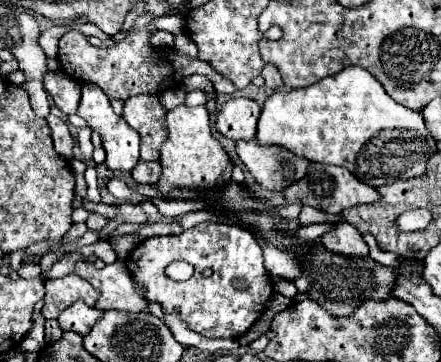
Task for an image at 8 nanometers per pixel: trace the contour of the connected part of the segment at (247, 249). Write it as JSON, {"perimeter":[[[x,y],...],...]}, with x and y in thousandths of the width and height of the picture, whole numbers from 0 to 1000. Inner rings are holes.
{"perimeter":[[[460,613],[420,635],[406,652],[333,657],[315,669],[283,718],[302,773],[320,785],[329,823],[365,845],[370,867],[406,862],[410,884],[447,923],[469,934],[542,934],[551,928],[596,867],[619,785],[596,735],[592,680],[565,635],[542,624],[510,624]],[[392,718],[420,718],[442,740],[442,757],[420,779],[397,779],[374,757],[374,740]],[[478,740],[483,757],[460,768],[460,746]],[[528,768],[556,768],[560,801],[528,796]]]}

